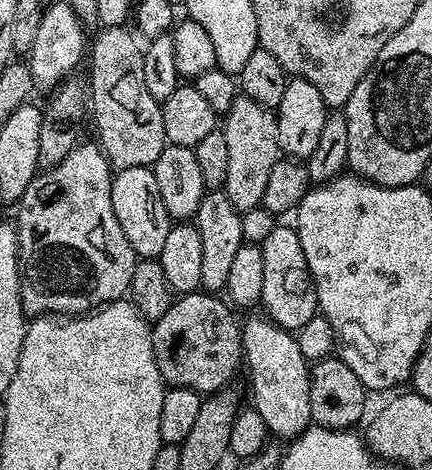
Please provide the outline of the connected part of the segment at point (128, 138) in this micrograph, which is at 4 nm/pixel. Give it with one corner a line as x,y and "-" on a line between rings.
124,26
101,27
100,33
90,40
90,120
96,123
95,139
104,149
108,163
116,170
130,166
146,168
155,164
166,143
161,101
152,97
150,90
146,90
146,81
142,79
144,54
141,41
128,30

